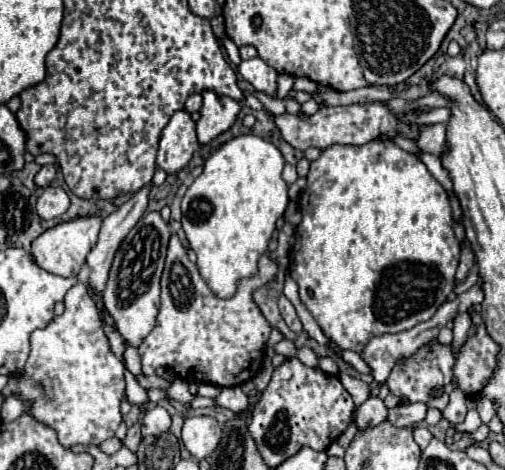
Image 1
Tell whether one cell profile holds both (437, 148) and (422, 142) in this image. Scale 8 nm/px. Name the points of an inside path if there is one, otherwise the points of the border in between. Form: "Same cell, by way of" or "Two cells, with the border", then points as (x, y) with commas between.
Same cell, by way of (429, 147)

